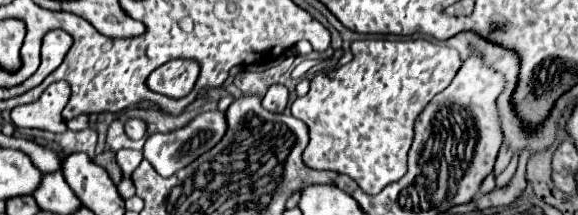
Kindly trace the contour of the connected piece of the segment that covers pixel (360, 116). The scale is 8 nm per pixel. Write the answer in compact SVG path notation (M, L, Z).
M361 40L351 46L353 60L331 72L319 72L311 80L311 90L291 104L291 114L309 126L309 144L303 162L315 170L333 170L351 176L367 194L379 194L389 182L399 180L407 172L407 152L413 142L413 124L417 114L431 102L435 94L445 90L461 66L455 48L429 40Z

